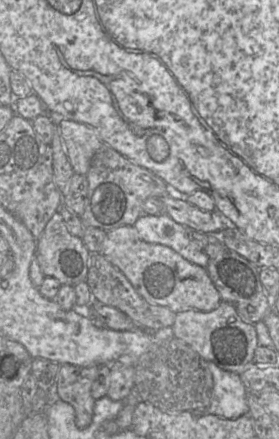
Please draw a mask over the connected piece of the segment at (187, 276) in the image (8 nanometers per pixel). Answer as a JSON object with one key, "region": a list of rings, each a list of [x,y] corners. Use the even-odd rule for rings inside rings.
{"region":[[[134,226],[107,231],[101,254],[124,274],[136,292],[150,304],[179,313],[210,312],[222,302],[205,268],[190,263],[170,247],[142,240]]]}

